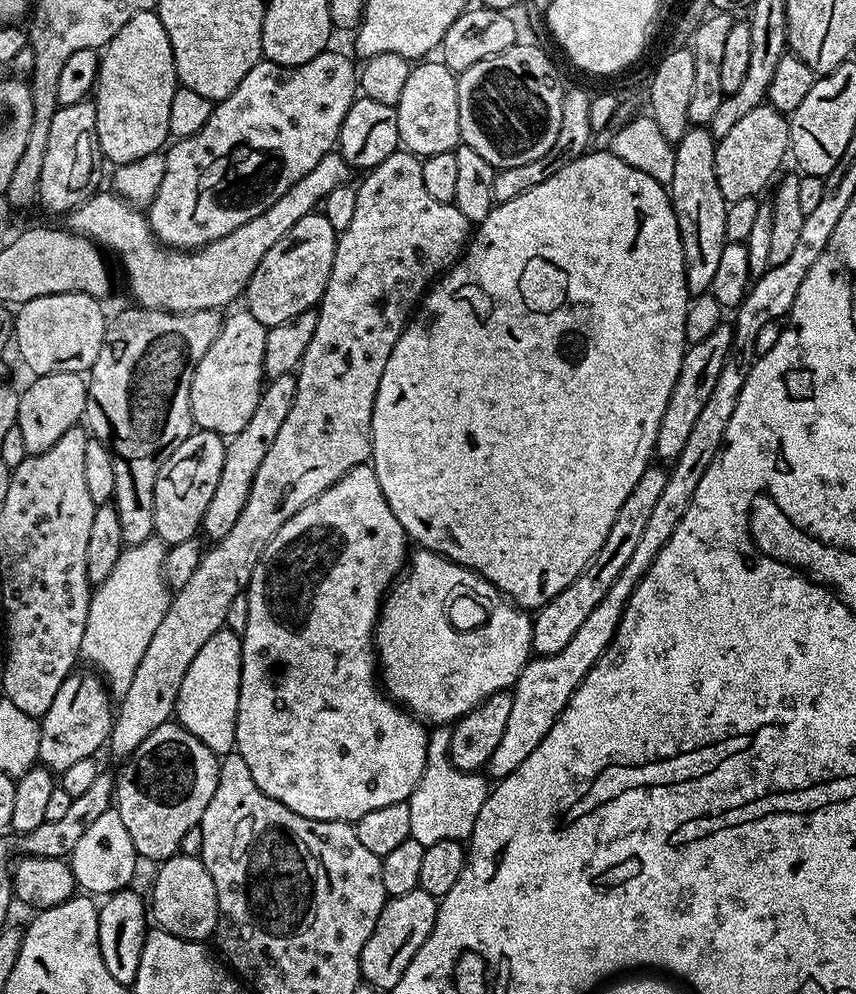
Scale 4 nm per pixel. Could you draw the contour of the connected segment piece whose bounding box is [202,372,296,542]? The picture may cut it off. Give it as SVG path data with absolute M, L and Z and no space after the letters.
M291 372L281 376L273 376L265 383L263 392L258 398L258 406L254 406L254 414L250 414L250 422L238 434L234 434L225 443L224 461L222 462L222 478L218 478L218 487L214 490L214 498L210 498L210 506L206 506L203 535L215 542L226 538L234 522L238 522L238 514L242 514L242 506L250 498L250 486L254 482L254 474L258 474L258 466L266 459L274 438L278 438L278 429L286 422L290 414L290 406L294 406L296 397L296 377Z

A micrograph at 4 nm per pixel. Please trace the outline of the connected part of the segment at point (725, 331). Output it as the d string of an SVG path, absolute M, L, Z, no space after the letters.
M721 322L710 334L710 338L702 338L702 342L691 345L682 358L682 370L678 370L678 382L674 382L674 390L670 390L670 402L666 402L666 414L662 414L662 422L658 426L655 455L667 462L674 462L678 454L682 454L682 446L686 446L688 435L698 419L702 405L710 399L714 390L714 382L718 382L718 374L728 361L728 351L732 345L732 324Z

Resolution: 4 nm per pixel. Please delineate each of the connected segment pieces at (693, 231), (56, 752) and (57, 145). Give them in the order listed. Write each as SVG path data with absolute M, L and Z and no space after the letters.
M689 127L674 147L674 178L670 185L672 209L682 238L686 286L692 296L701 296L711 289L714 273L718 271L718 261L722 258L729 201L725 200L722 190L718 190L716 140L707 127Z
M77 671L62 682L62 690L58 690L50 710L38 724L39 763L56 774L64 772L73 762L96 756L99 748L109 743L112 734L114 704L109 689L95 671L87 671Z
M91 99L57 107L50 122L50 138L42 158L39 203L48 212L67 214L82 206L90 197L101 191L100 179L104 176L106 161L100 154L98 142L98 114Z

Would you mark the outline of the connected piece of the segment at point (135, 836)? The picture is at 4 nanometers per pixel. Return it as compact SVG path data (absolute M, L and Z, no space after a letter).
M178 722L158 726L146 742L127 757L124 773L116 780L114 810L130 833L137 857L155 862L168 860L180 852L186 830L199 825L210 798L218 786L220 760L190 730Z

